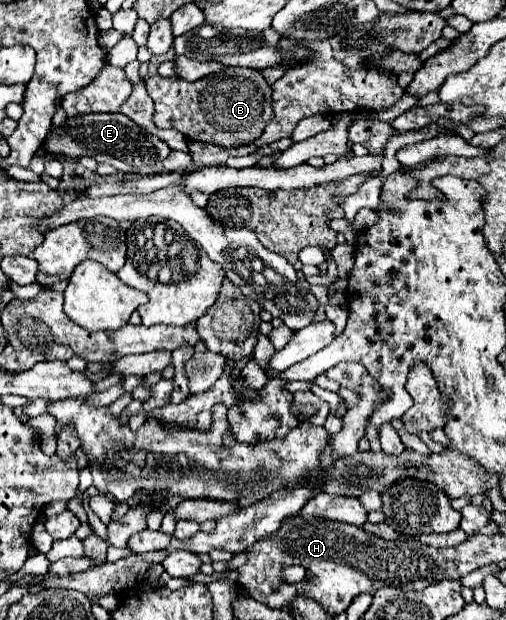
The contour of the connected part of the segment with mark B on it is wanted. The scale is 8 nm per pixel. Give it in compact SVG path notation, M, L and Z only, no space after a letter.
M228 67L216 75L188 83L184 79L166 79L152 75L146 79L146 91L154 101L154 125L178 129L188 139L214 143L226 149L254 143L264 125L272 119L272 89L262 73L246 67Z

